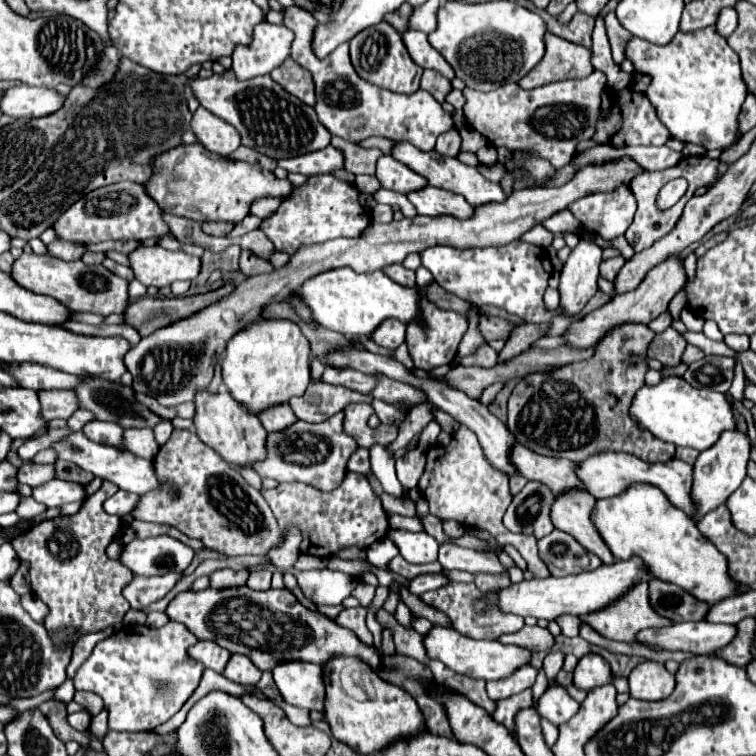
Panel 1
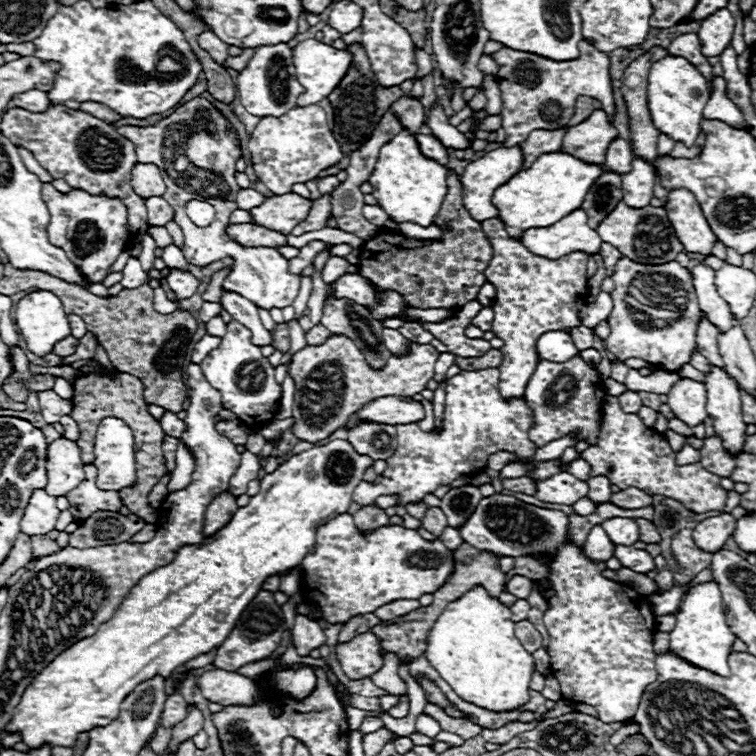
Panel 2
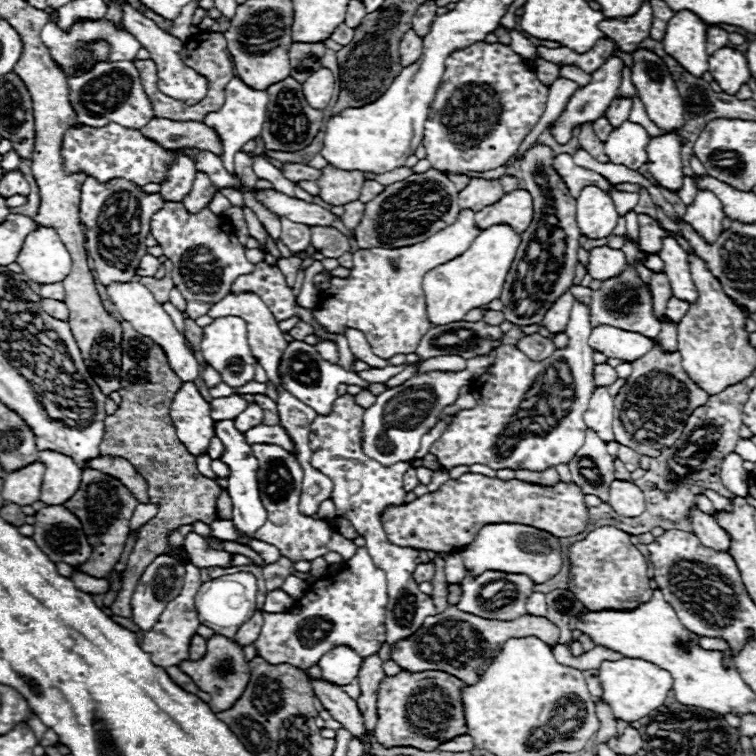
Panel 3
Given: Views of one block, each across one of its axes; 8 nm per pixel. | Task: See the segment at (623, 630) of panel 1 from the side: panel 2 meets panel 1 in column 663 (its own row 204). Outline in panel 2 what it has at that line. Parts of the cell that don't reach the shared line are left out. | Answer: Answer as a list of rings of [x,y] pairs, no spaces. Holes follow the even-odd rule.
[[[618,202],[618,206],[598,224],[596,230],[604,242],[616,246],[626,258],[640,264],[670,262],[670,260],[676,260],[676,256],[682,252],[682,244],[676,238],[676,232],[664,208],[656,208],[656,206],[630,208],[624,202]]]

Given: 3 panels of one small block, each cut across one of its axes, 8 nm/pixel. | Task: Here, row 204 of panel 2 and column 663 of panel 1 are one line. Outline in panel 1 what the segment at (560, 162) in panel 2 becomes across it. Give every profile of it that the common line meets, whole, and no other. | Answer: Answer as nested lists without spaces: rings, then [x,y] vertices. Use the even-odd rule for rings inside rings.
[[[644,482],[632,484],[616,498],[598,500],[592,512],[592,522],[616,560],[628,560],[636,554],[656,578],[688,590],[710,606],[736,594],[738,584],[728,576],[726,556],[720,554],[690,518],[680,508],[672,506],[654,486]]]

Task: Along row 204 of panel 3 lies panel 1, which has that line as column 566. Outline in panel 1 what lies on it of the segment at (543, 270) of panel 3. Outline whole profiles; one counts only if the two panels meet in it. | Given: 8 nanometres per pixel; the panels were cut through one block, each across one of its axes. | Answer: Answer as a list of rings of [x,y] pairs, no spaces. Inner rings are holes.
[[[554,530],[538,540],[538,554],[542,562],[552,570],[552,576],[582,574],[602,566],[602,560],[580,546],[566,532]]]

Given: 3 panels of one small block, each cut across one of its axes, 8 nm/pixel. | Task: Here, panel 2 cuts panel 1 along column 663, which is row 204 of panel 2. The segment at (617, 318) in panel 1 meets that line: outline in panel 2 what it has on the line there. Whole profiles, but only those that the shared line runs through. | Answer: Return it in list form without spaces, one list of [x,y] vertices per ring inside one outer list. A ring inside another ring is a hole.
[[[288,192],[282,196],[266,198],[266,202],[256,210],[250,210],[250,214],[252,222],[258,222],[260,226],[278,230],[282,234],[290,234],[302,220],[306,220],[310,208],[310,198],[302,198],[296,192]]]

